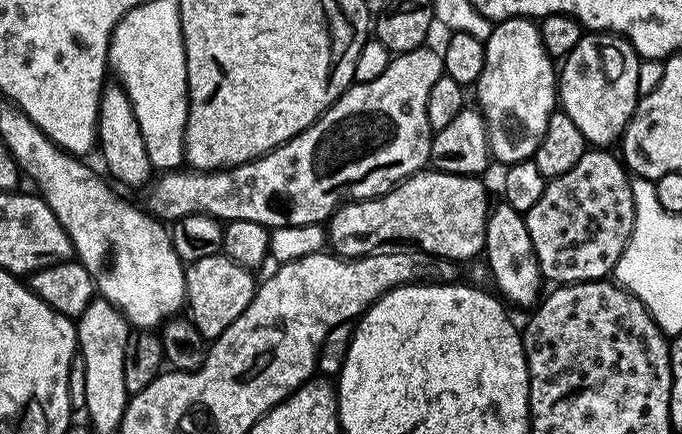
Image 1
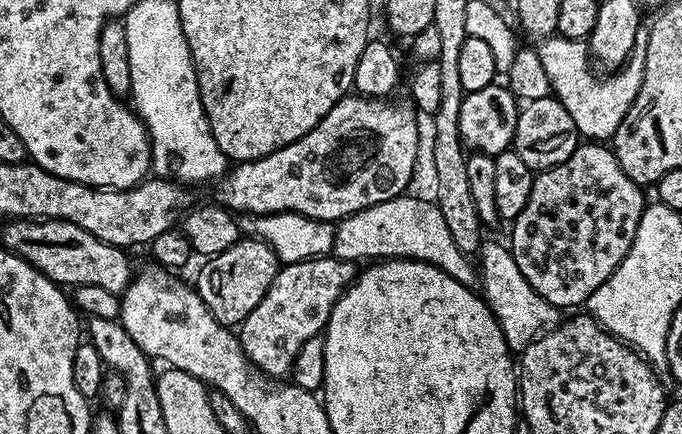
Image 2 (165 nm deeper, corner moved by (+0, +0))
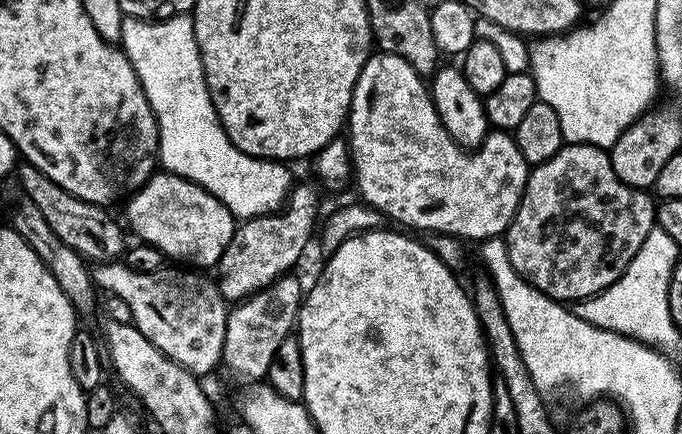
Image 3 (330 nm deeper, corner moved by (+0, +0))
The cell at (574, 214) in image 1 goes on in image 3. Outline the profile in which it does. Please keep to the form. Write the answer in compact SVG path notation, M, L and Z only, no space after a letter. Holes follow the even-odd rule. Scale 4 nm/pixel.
M570 144L529 171L518 210L508 226L506 239L514 270L552 300L587 300L606 290L630 266L656 222L656 204L642 188L635 188L614 174L611 155L598 144Z

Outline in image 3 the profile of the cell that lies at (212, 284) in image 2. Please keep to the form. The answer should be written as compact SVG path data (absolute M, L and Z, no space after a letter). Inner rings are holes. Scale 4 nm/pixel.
M297 183L288 193L286 206L279 212L253 216L237 227L214 269L214 279L224 301L239 302L248 299L281 276L289 275L293 271L292 267L303 258L304 251L308 248L308 239L311 236L313 239L318 224L316 207L320 204L321 189L315 183L312 184Z

